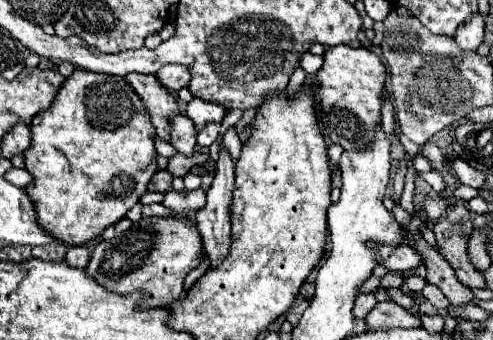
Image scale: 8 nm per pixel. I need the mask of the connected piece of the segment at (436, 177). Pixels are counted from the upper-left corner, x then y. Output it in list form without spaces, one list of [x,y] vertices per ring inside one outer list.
[[[434,170],[430,172],[419,173],[419,177],[429,183],[437,192],[441,192],[444,189],[443,177]]]

